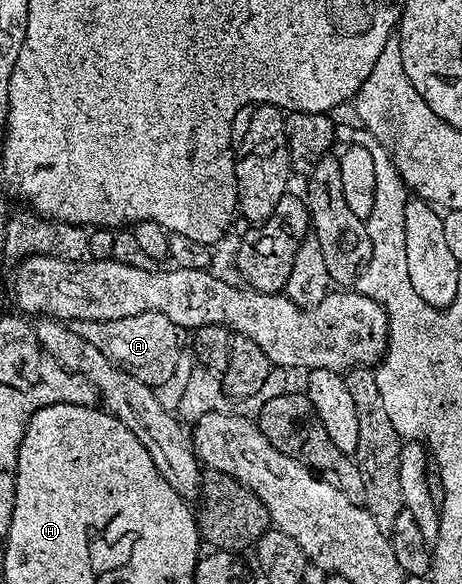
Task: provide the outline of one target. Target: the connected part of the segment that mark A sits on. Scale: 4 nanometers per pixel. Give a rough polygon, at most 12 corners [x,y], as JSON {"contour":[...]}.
{"contour":[[163,313],[76,321],[74,333],[154,389],[183,358]]}

